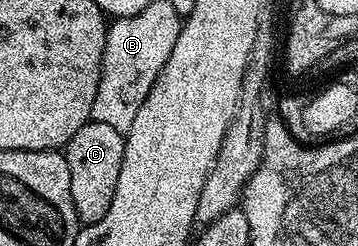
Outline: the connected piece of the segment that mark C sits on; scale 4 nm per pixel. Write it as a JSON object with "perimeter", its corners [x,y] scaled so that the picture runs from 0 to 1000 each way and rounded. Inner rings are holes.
{"perimeter":[[[271,488],[243,496],[223,520],[223,537],[212,537],[212,553],[201,553],[201,569],[184,581],[179,622],[190,650],[190,699],[196,703],[196,793],[229,919],[268,915],[302,862],[313,829],[324,732],[335,715],[335,667],[346,650],[349,598],[352,569],[344,533],[321,500]]]}

